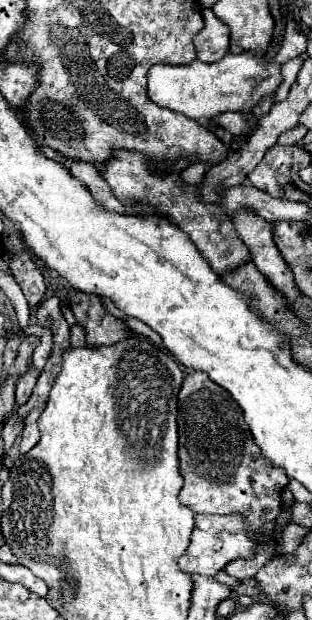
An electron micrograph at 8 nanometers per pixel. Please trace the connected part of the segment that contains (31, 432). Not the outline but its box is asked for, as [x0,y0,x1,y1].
[21,410,41,454]

